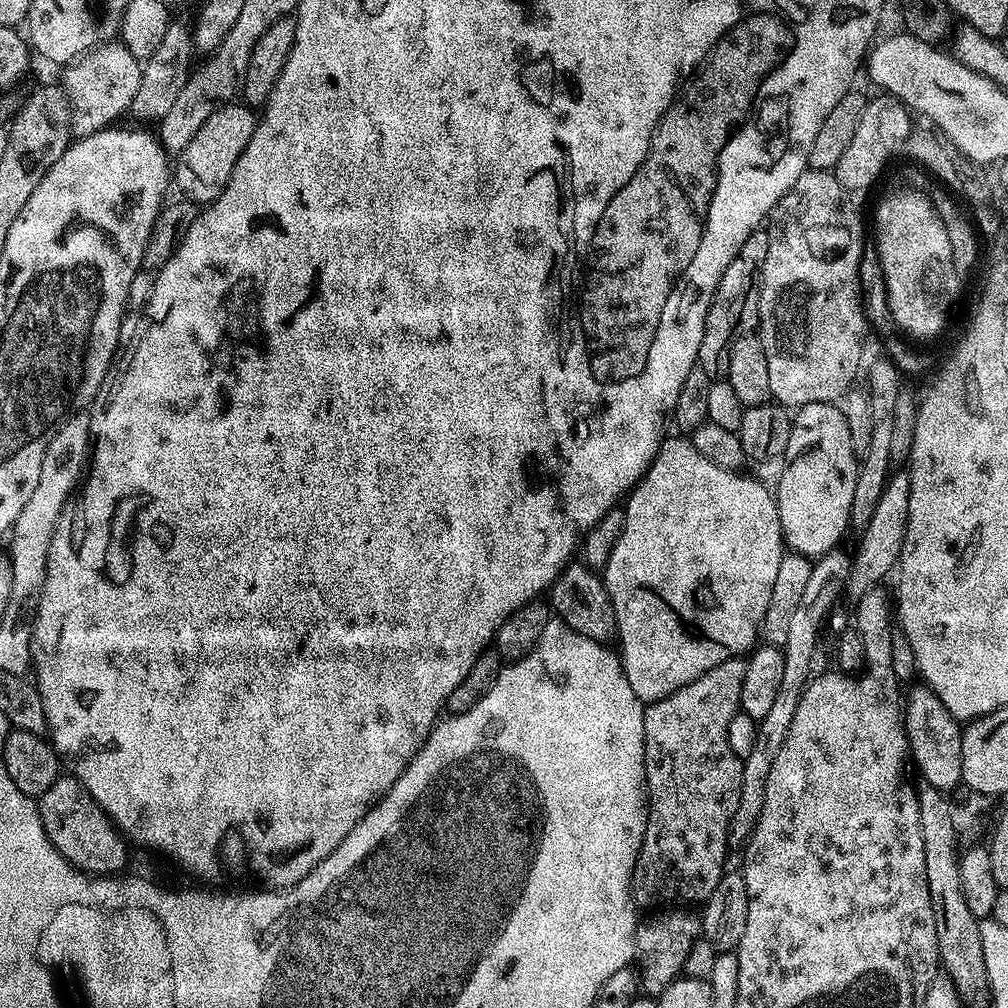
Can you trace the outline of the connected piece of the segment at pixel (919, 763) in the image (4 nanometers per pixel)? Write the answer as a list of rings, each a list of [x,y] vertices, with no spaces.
[[[919,686],[907,691],[906,703],[902,708],[904,733],[908,735],[908,750],[911,763],[916,763],[919,779],[930,782],[930,786],[939,792],[951,793],[951,788],[960,788],[962,784],[962,731],[961,721],[954,719],[950,710],[931,688]]]

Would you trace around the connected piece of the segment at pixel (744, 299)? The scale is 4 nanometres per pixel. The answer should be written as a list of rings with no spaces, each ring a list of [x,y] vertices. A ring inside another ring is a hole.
[[[757,230],[742,242],[742,250],[726,266],[726,274],[716,287],[710,310],[706,314],[702,346],[698,350],[698,366],[706,370],[706,374],[713,378],[727,377],[730,366],[730,346],[739,336],[747,336],[757,327],[760,319],[760,267],[766,262],[768,249],[767,231]]]

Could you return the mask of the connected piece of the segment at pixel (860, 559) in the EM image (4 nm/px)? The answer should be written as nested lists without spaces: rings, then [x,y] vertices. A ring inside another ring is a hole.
[[[893,471],[886,483],[875,497],[876,505],[870,508],[870,526],[859,533],[860,545],[856,548],[856,556],[851,559],[852,572],[848,575],[847,595],[858,598],[866,594],[866,590],[877,587],[888,571],[895,569],[900,563],[900,555],[906,538],[906,522],[910,514],[911,478],[907,471]]]

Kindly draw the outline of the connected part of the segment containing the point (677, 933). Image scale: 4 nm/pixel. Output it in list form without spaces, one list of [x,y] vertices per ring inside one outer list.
[[[670,908],[653,913],[636,927],[636,968],[641,989],[645,995],[656,998],[664,992],[666,986],[679,979],[684,969],[686,955],[690,946],[701,937],[702,920],[699,915],[685,914],[682,908]]]

